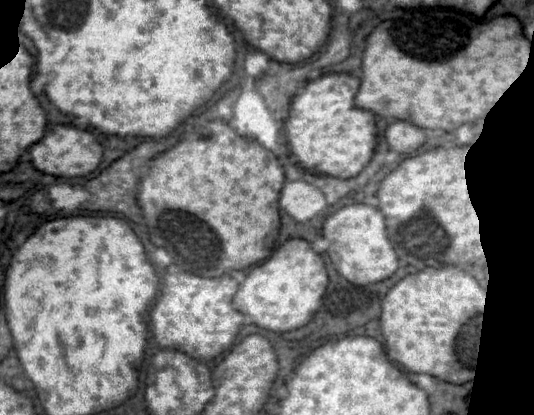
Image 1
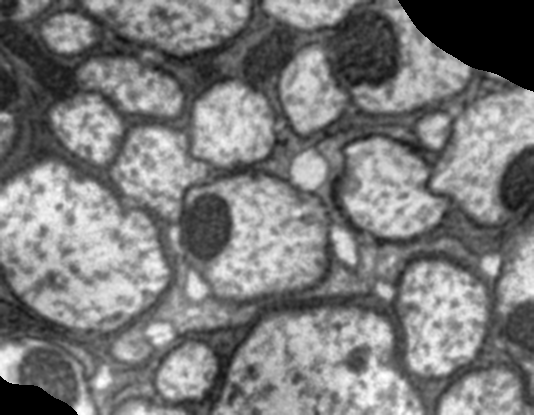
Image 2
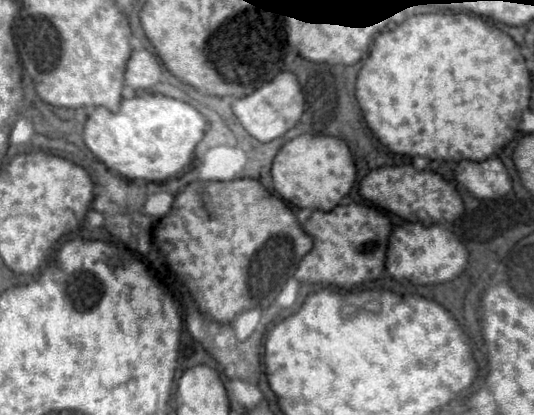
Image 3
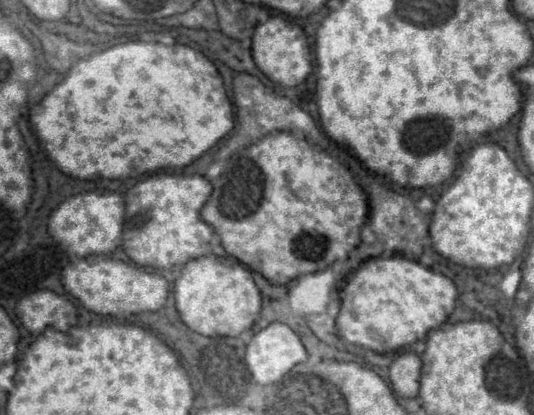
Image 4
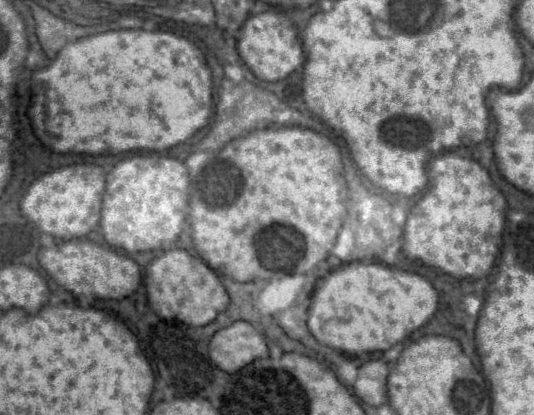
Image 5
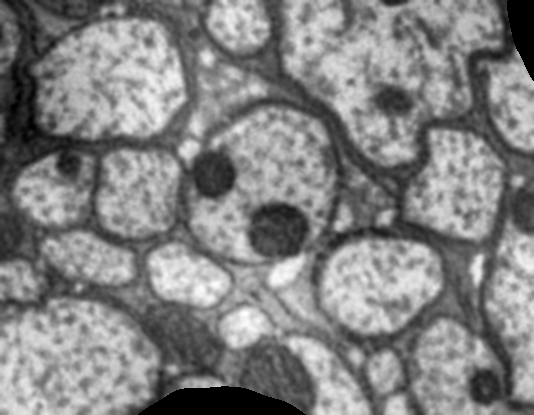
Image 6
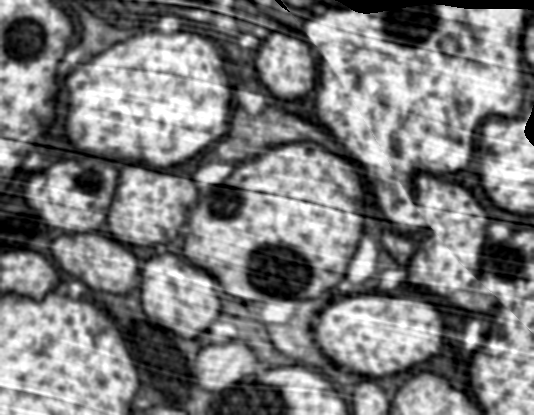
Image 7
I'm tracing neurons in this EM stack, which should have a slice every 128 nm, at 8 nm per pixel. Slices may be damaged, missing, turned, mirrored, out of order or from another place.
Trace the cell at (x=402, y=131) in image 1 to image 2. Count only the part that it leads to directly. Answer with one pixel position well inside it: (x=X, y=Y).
(x=434, y=129)

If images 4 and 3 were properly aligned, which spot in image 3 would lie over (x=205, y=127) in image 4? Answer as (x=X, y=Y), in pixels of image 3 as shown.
(x=289, y=338)

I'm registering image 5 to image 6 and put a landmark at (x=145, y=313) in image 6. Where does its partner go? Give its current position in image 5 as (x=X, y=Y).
(x=143, y=329)

